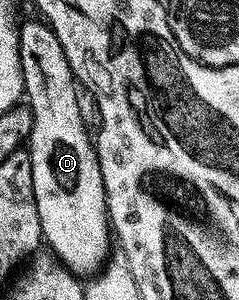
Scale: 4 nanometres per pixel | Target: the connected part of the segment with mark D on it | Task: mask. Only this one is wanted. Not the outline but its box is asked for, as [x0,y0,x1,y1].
[19,19,113,278]

